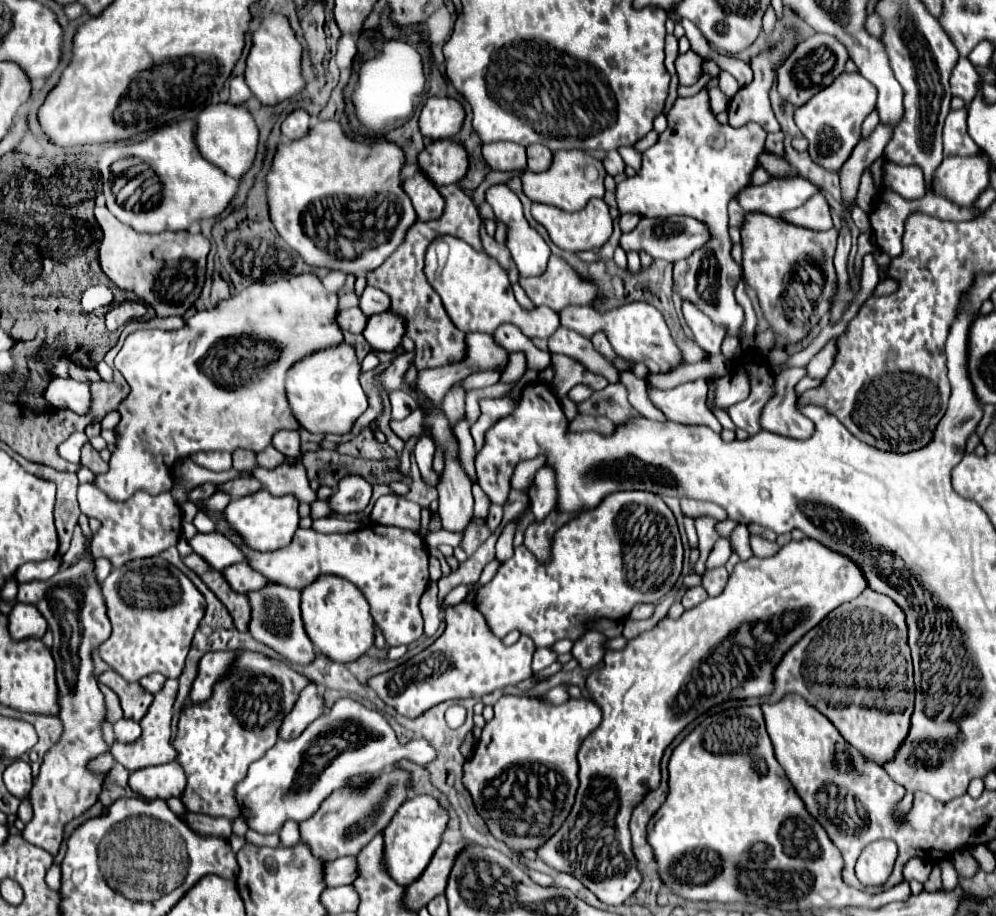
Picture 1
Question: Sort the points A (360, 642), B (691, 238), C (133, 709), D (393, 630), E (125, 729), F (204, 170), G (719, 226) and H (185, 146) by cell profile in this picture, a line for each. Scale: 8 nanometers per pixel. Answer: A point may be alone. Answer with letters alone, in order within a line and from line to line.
A
B
C
D
E
F H
G

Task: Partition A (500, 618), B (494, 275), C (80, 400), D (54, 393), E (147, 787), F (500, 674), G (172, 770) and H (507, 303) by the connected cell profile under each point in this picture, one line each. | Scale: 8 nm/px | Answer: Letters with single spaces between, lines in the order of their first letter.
A
B H
C D
E G
F

